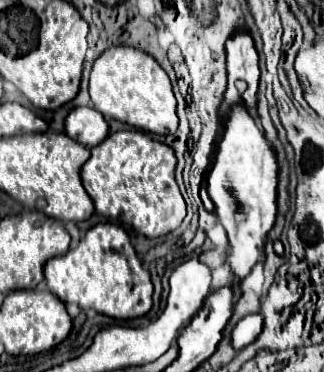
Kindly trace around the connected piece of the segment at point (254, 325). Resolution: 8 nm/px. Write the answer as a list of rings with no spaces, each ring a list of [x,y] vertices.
[[[249,314],[249,316],[245,316],[233,328],[233,332],[231,332],[231,336],[233,336],[233,340],[231,340],[233,348],[239,350],[239,348],[251,344],[261,334],[261,330],[263,330],[263,314]]]

